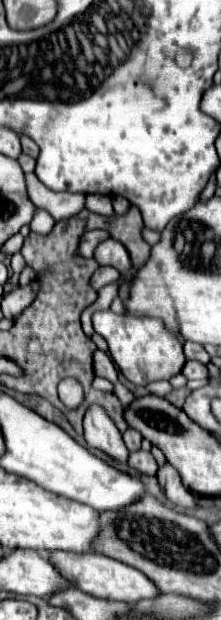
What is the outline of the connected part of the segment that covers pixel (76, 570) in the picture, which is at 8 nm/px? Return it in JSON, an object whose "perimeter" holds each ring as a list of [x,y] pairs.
{"perimeter":[[[51,550],[51,554],[47,554],[47,558],[51,558],[51,562],[55,562],[55,566],[59,566],[59,574],[63,574],[63,578],[67,578],[67,582],[75,580],[75,586],[79,590],[83,590],[95,598],[135,604],[137,600],[155,598],[159,594],[155,584],[143,572],[139,572],[119,560],[113,560],[109,556],[97,554],[97,552],[75,554],[75,552],[67,552],[67,550]]]}

